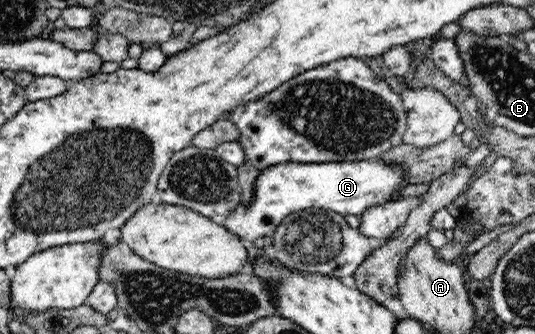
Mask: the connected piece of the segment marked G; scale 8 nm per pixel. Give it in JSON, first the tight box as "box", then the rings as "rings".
{"box":[218,161,406,242],"rings":[[[343,161],[343,162],[326,162],[326,163],[297,163],[286,162],[278,165],[271,165],[257,175],[254,182],[254,197],[246,203],[239,201],[237,208],[234,208],[223,221],[218,221],[222,227],[239,236],[241,241],[254,242],[259,237],[265,238],[269,233],[273,233],[279,229],[279,225],[285,217],[289,217],[291,213],[298,213],[301,210],[309,210],[315,208],[317,210],[329,209],[339,213],[341,216],[362,215],[370,206],[378,205],[377,203],[385,203],[385,201],[393,201],[392,194],[395,194],[401,187],[406,186],[404,172],[397,165],[390,165],[383,161]]]}

